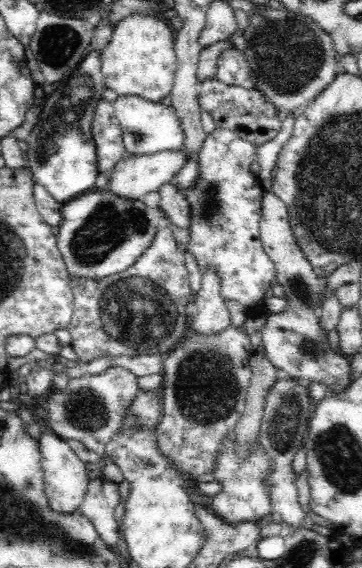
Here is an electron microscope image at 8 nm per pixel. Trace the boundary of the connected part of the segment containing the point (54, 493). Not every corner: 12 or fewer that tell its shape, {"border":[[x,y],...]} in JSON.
{"border":[[65,440],[38,442],[44,492],[59,514],[80,510],[92,478]]}

